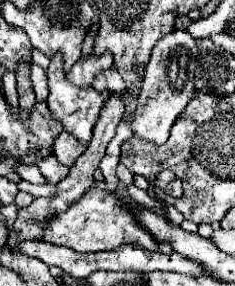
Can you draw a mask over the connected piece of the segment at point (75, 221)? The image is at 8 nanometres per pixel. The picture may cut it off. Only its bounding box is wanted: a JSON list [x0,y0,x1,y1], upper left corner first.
[43,187,159,253]

